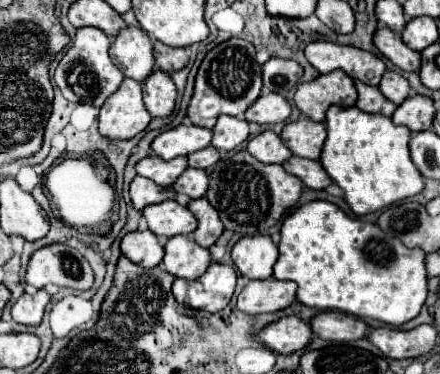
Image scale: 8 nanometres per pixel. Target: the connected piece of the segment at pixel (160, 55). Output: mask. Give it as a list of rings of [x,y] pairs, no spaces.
[[[155,41],[155,61],[157,61],[157,69],[163,69],[169,75],[183,69],[189,63],[185,49],[173,49],[159,41]]]

